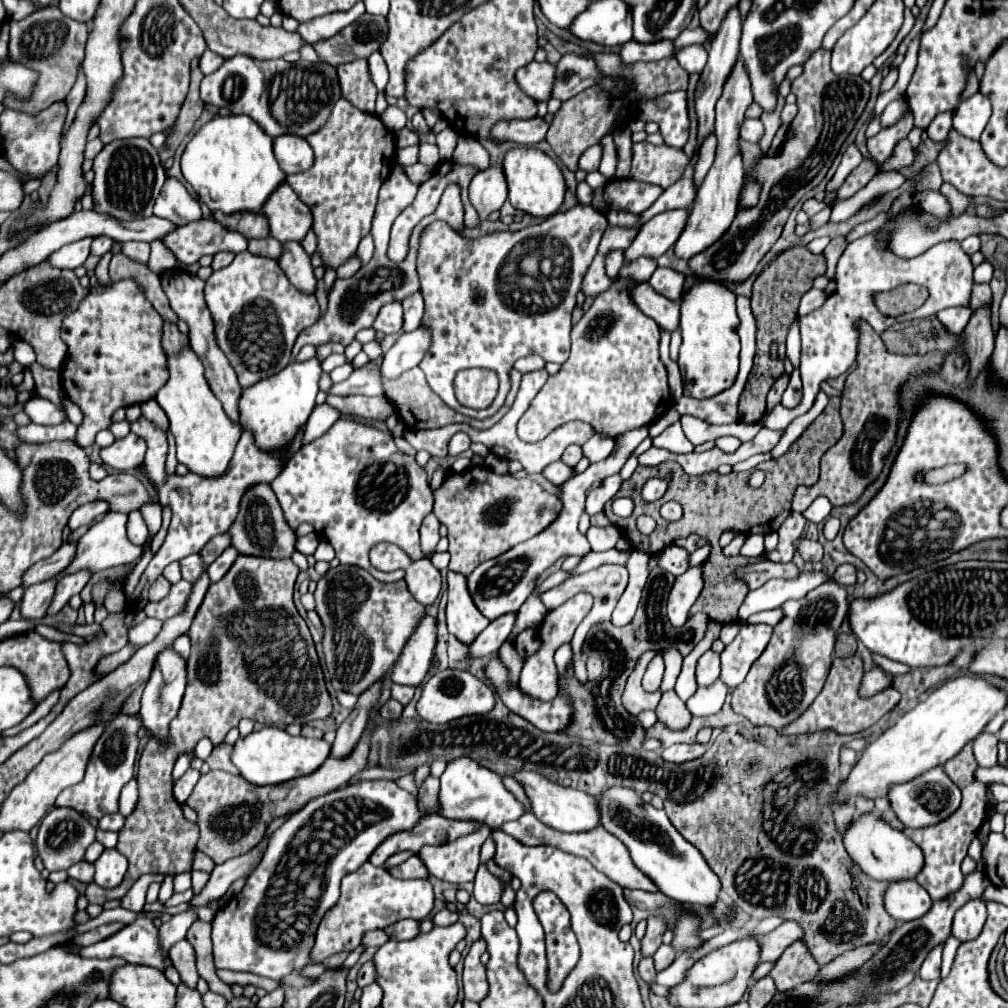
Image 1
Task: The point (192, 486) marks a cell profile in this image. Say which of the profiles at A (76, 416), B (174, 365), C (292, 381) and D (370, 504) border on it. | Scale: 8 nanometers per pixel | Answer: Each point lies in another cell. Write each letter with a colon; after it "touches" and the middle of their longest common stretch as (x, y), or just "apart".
A: apart
B: touches (226, 470)
C: touches (256, 447)
D: touches (275, 477)

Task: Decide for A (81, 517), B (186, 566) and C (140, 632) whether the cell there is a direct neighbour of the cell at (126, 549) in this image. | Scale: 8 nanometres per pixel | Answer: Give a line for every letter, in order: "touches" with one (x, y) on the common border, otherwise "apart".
A: touches (99, 517)
B: apart
C: apart

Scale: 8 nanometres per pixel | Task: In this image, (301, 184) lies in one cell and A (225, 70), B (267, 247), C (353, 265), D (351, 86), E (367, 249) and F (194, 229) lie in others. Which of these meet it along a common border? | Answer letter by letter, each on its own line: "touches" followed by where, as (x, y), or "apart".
A: touches (326, 120)
B: apart
C: touches (346, 259)
D: touches (356, 107)
E: touches (360, 240)
F: apart

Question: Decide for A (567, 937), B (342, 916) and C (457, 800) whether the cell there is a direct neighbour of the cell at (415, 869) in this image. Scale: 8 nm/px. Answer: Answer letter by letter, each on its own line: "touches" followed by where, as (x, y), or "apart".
A: apart
B: touches (405, 879)
C: apart

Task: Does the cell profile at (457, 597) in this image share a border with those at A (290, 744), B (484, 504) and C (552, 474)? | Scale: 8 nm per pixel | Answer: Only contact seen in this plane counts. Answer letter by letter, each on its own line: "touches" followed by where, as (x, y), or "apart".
A: apart
B: touches (457, 572)
C: apart

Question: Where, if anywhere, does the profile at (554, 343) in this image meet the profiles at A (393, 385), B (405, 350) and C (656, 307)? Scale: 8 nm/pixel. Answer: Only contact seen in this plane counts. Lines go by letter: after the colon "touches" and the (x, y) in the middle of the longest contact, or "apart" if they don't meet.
A: touches (460, 412)
B: touches (429, 343)
C: apart

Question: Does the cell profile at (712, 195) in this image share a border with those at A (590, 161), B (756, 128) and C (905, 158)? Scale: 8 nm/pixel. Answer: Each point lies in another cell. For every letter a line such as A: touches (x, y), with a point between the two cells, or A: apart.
A: apart
B: touches (739, 128)
C: apart

